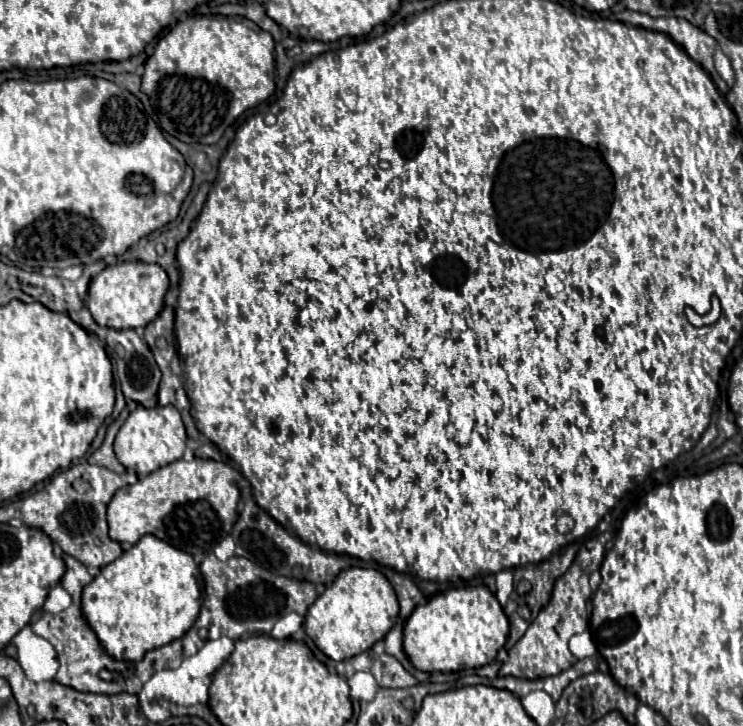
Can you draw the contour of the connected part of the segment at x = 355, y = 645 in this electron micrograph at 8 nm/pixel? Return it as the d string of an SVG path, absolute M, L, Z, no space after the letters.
M352 567L338 573L336 581L310 605L304 621L306 635L334 661L368 651L394 627L398 619L398 599L390 581L376 569Z

